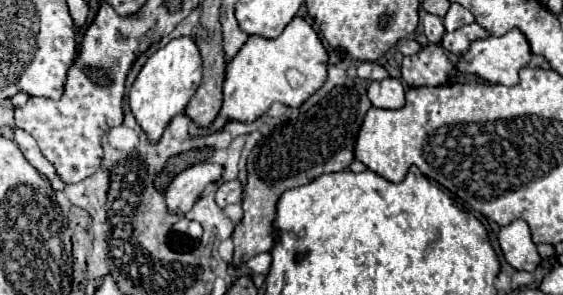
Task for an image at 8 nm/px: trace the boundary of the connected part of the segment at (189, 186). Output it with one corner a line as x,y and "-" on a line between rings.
199,162
193,164
191,168
183,170
179,176
175,176
175,180
169,184
165,198
167,198
167,208
171,212
179,212
185,214
193,208
193,204
197,202
197,198
201,196
203,188
209,182
219,180
223,174
223,166
221,164
209,164
209,162

